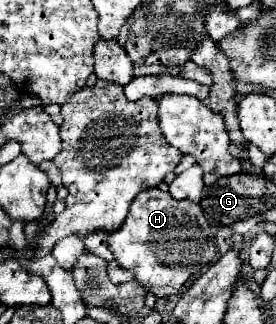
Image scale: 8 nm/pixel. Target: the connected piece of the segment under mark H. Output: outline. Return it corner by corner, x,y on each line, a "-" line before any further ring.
158,188
144,190
130,206
128,218
116,234
108,234
108,244
120,268
132,270
146,292
156,298
178,294
182,286
216,258
216,232
206,220
200,204
176,200

